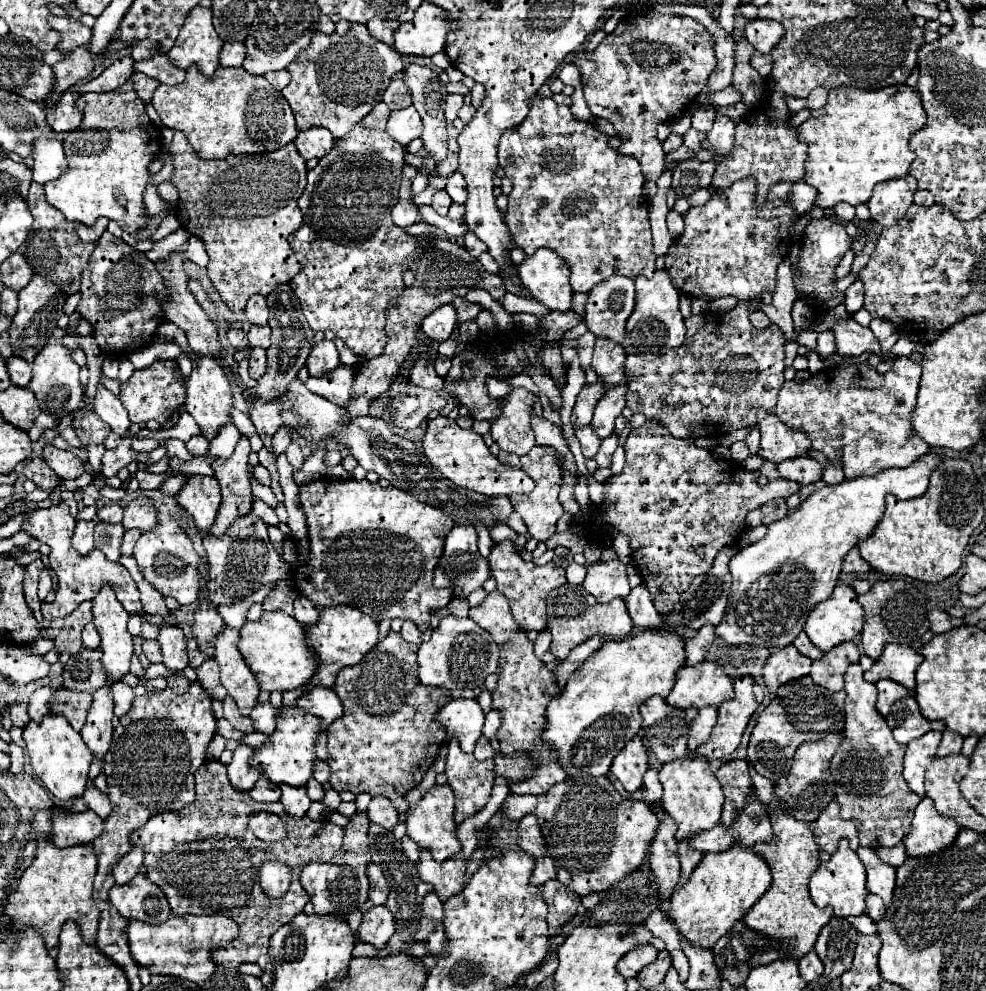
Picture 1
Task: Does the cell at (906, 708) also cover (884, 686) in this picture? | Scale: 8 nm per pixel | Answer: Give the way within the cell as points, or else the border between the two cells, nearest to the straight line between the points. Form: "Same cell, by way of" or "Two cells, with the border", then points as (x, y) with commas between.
Two cells, with the border (886, 718), (889, 716), (889, 713), (891, 713), (892, 706), (897, 701), (900, 701), (901, 699), (904, 699), (908, 696), (915, 696)

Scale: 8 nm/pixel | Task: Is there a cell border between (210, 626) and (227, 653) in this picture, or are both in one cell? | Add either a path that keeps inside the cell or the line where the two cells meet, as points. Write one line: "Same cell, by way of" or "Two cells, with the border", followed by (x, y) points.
Two cells, with the border (213, 658), (214, 644), (216, 643), (216, 638), (224, 631), (224, 628), (226, 627)

